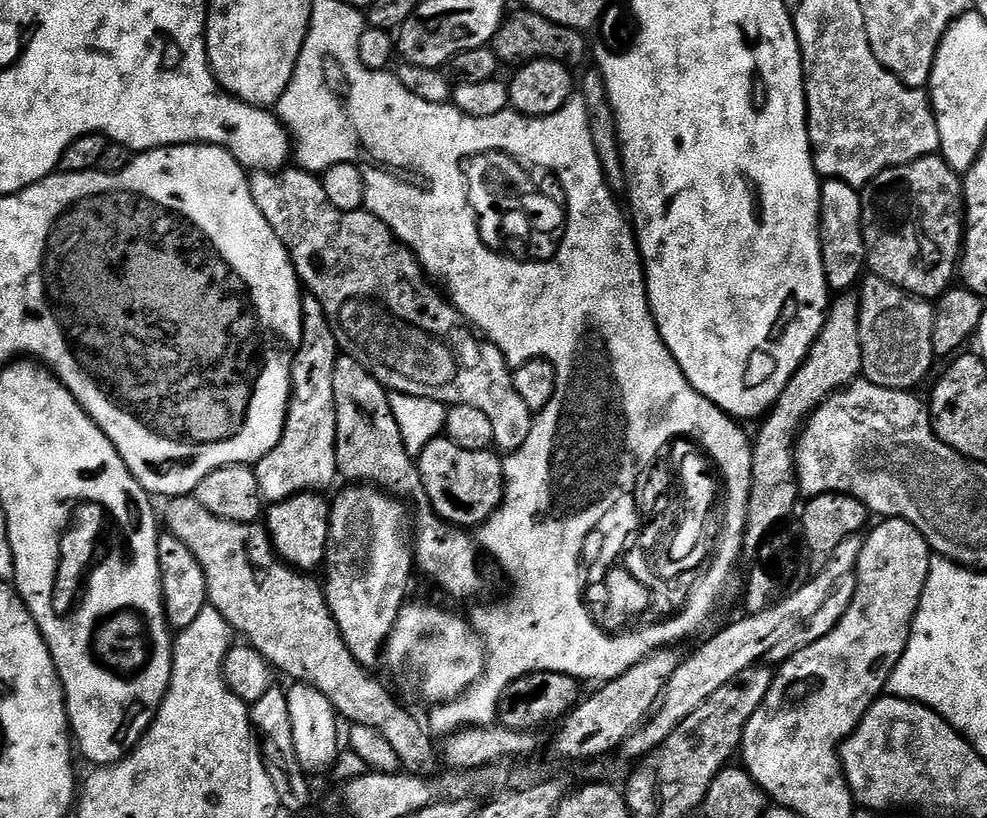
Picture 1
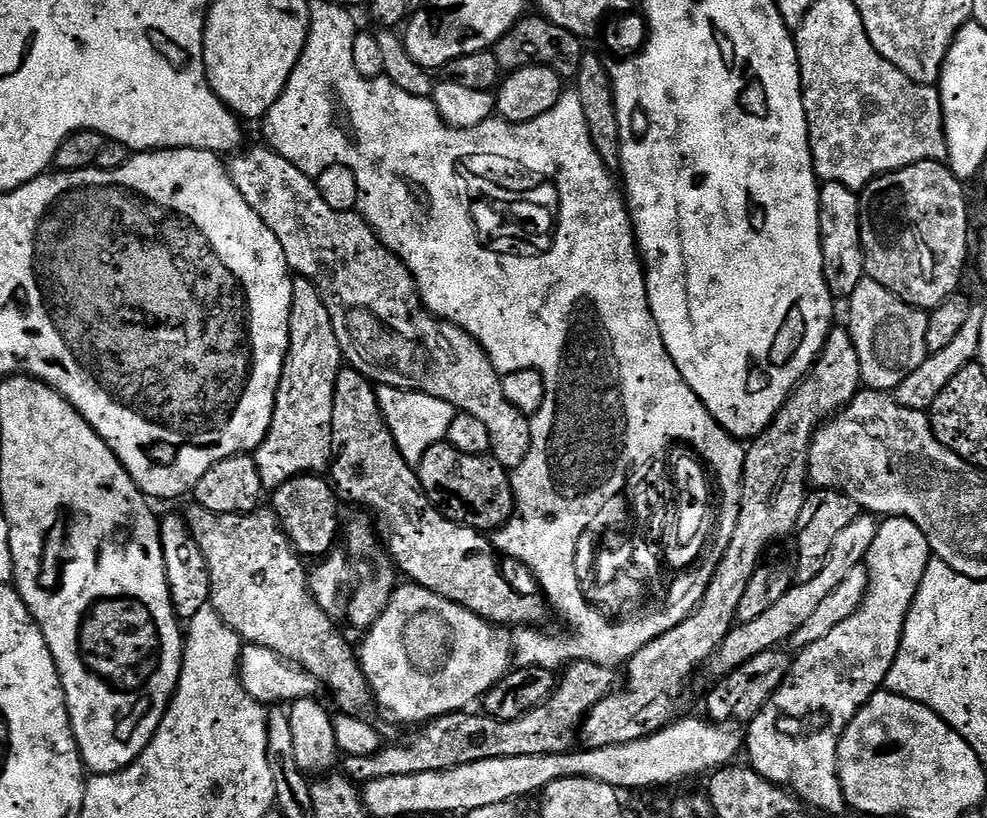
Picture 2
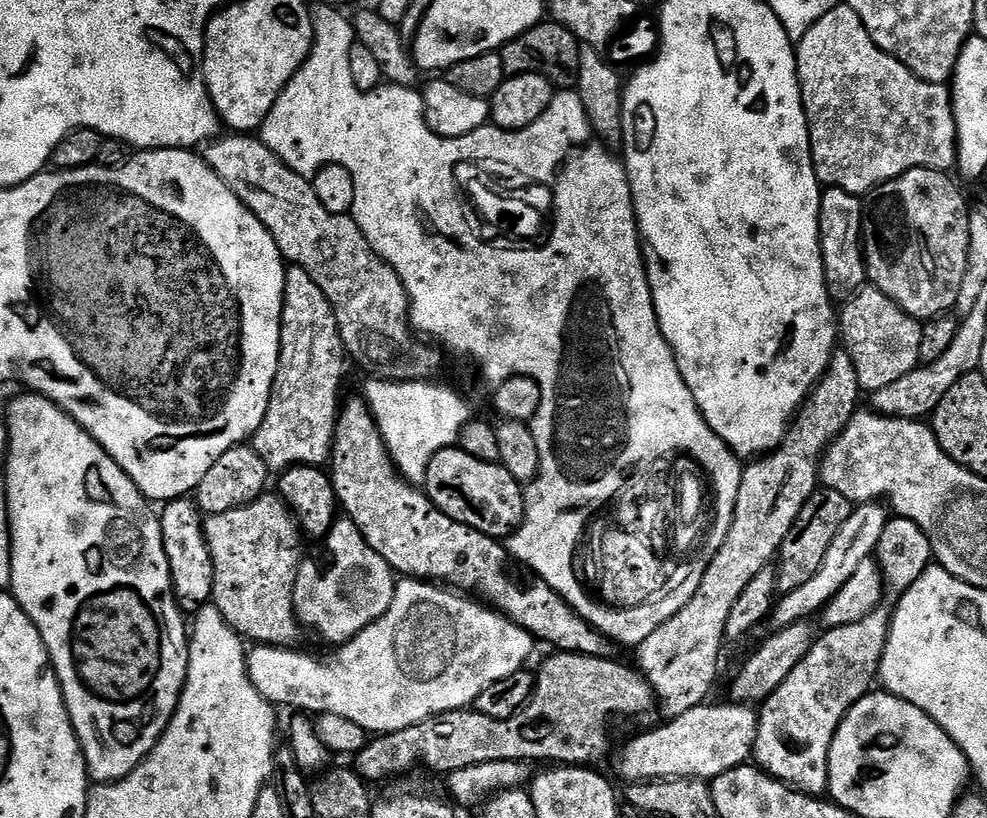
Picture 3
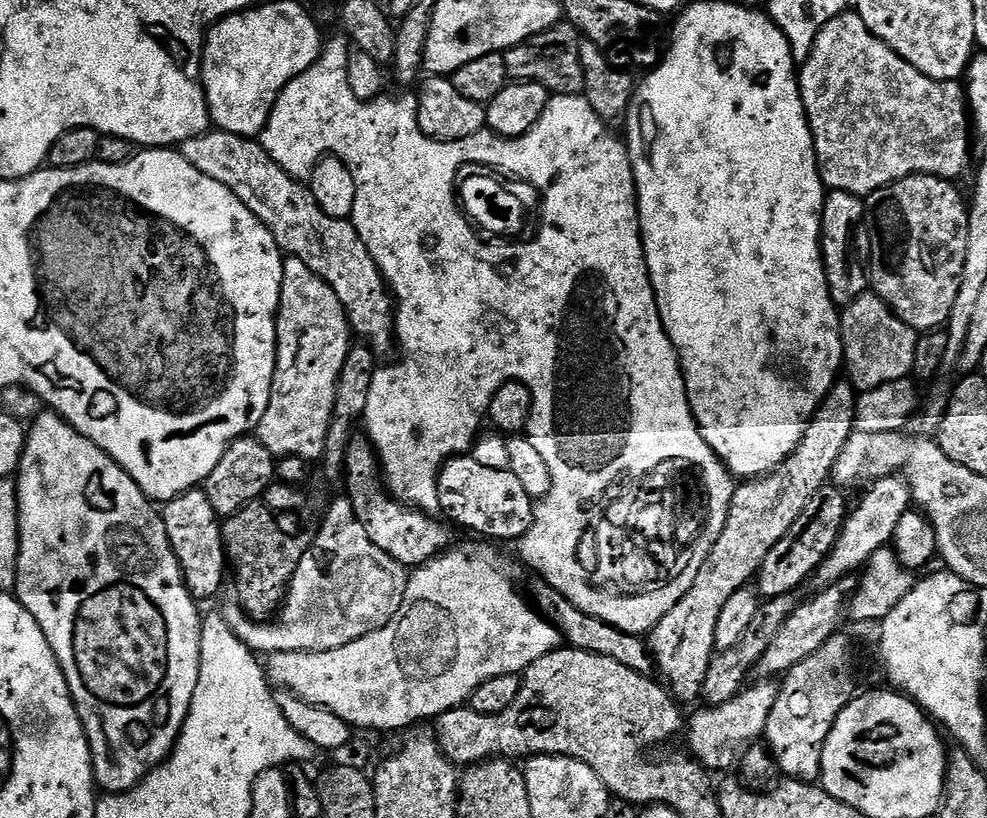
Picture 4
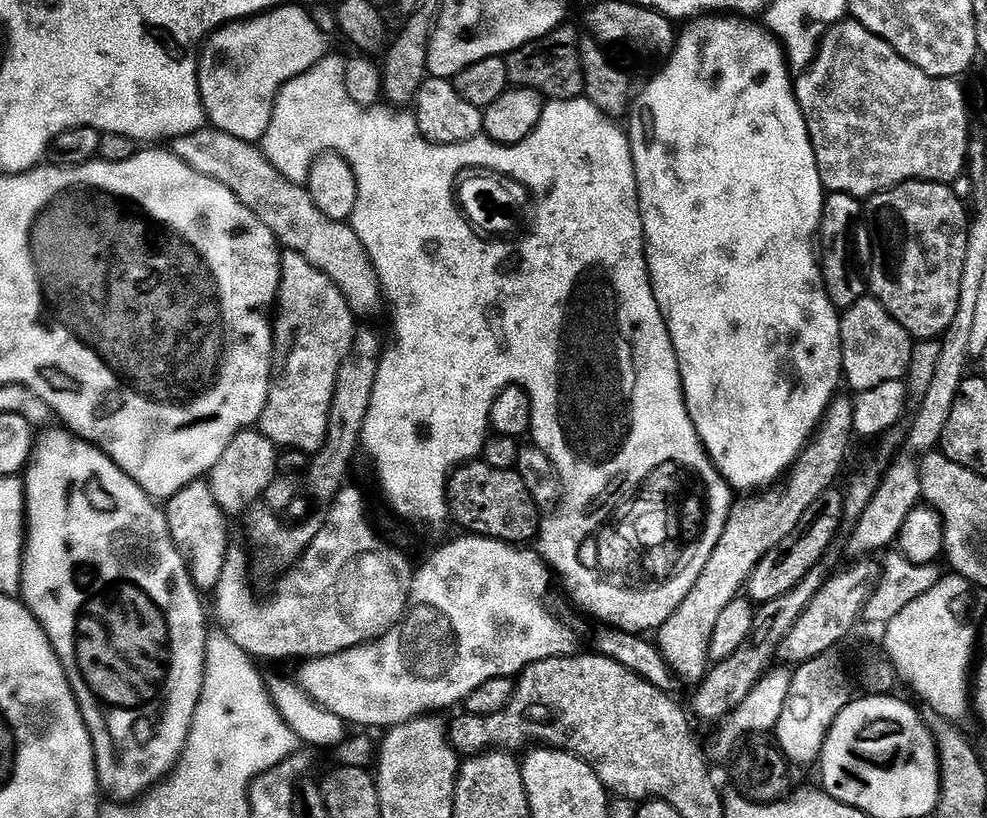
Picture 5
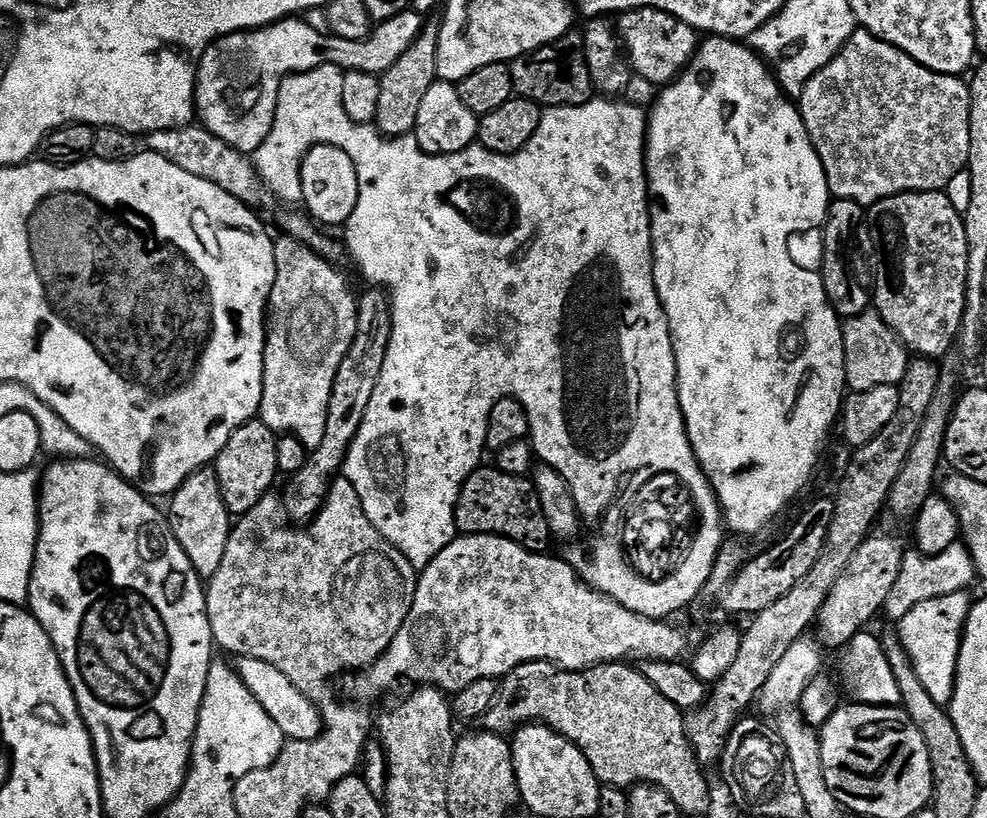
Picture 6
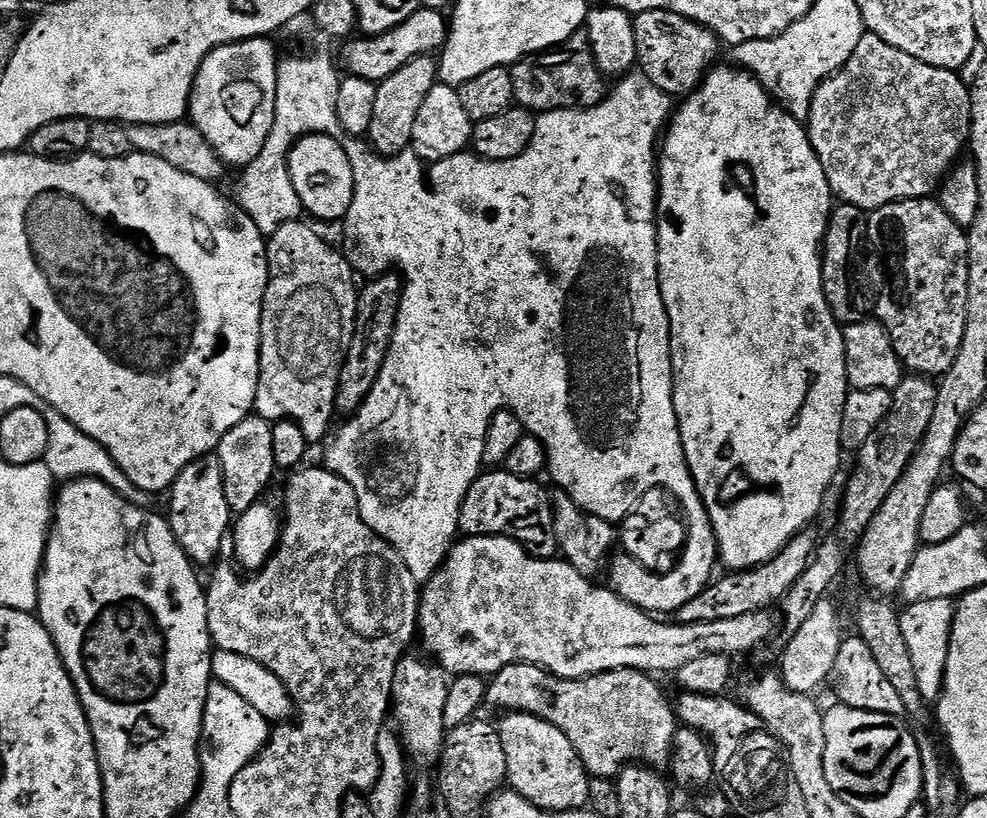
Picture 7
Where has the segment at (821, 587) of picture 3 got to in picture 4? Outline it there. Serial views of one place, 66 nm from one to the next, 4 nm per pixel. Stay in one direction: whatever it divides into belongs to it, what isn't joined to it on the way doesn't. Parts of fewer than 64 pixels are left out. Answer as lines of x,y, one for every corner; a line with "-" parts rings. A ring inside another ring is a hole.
903,475
883,476
867,489
868,492
860,500
860,505
849,511
840,532
838,542
830,550
830,554
820,563
820,569
814,577
820,586
839,584
841,580
859,573
874,554
874,550
887,548
892,543
894,530
902,514
906,514
913,507
911,487
-
869,491
869,492
868,492
-
856,572
856,573
852,573

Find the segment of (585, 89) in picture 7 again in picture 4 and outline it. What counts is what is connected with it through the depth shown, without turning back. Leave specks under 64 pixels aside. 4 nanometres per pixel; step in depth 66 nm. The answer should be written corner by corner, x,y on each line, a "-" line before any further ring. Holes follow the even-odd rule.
561,22
545,32
515,44
504,53
509,81
538,82
552,96
579,96
584,91
584,71
580,57
580,31
570,23

